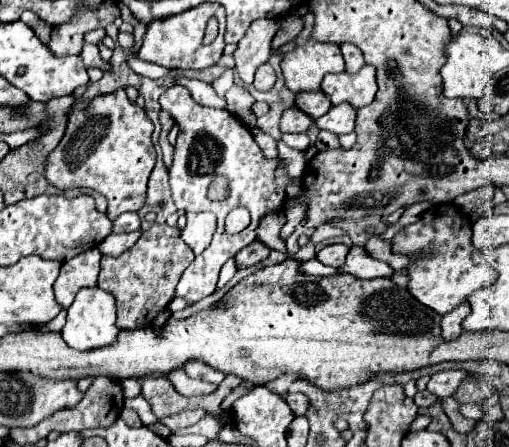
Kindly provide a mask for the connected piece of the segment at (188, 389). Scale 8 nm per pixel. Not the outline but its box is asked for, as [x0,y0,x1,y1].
[167,369,217,397]

